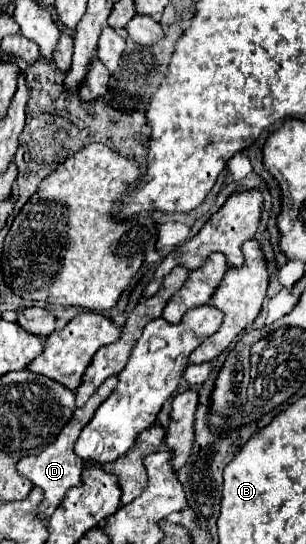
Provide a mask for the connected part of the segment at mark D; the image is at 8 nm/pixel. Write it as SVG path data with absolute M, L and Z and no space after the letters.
M117 376L107 378L107 380L95 390L95 394L87 400L87 404L85 404L83 408L75 410L75 414L71 416L71 422L67 422L67 426L59 432L59 438L57 438L51 446L47 446L47 450L43 450L39 456L25 456L25 458L21 458L21 462L17 464L17 472L23 474L23 476L27 476L27 480L29 480L33 486L39 486L39 488L43 490L43 502L41 502L39 508L37 508L37 516L39 516L41 520L47 520L47 518L53 514L53 510L59 506L59 502L65 498L65 492L67 492L71 486L77 486L77 484L81 482L83 460L75 456L73 444L75 444L75 440L79 438L81 430L87 426L87 422L93 418L93 414L95 414L95 410L99 408L99 404L111 394L111 390L115 388L115 384L117 384Z

